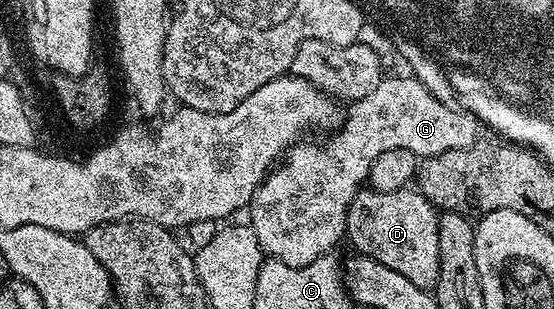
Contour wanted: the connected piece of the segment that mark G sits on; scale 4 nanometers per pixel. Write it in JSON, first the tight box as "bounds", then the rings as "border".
{"bounds":[248,75,478,267],"border":[[[412,75],[406,77],[381,78],[381,81],[365,99],[349,104],[343,121],[332,133],[330,141],[326,143],[299,142],[286,152],[283,159],[271,173],[264,178],[263,183],[256,189],[248,206],[249,225],[258,236],[260,249],[270,256],[284,263],[288,267],[308,266],[323,256],[327,256],[332,247],[345,238],[346,215],[354,195],[365,184],[370,166],[378,155],[395,148],[410,151],[417,158],[432,157],[444,151],[456,151],[477,144],[476,127],[478,120],[472,113],[467,113],[459,107],[446,105]]]}

